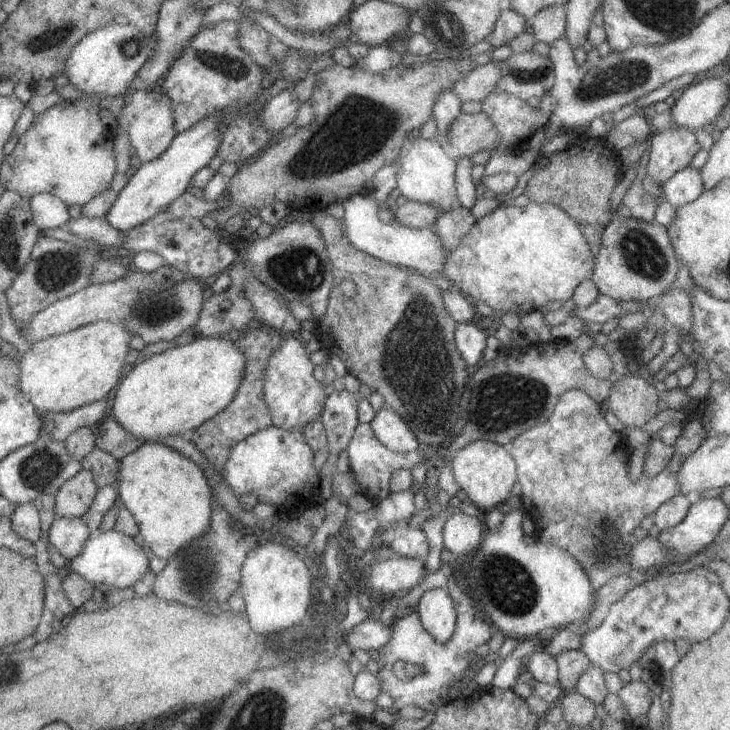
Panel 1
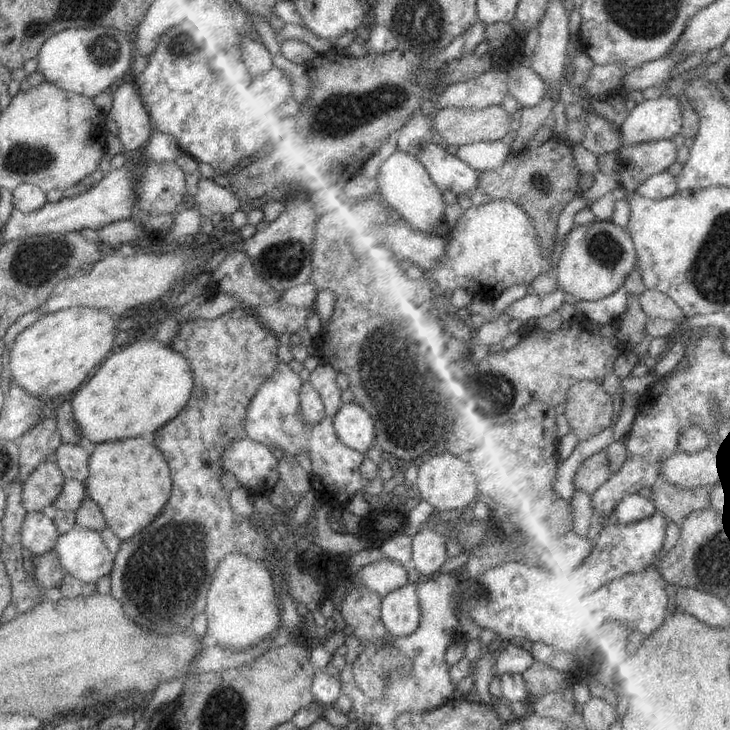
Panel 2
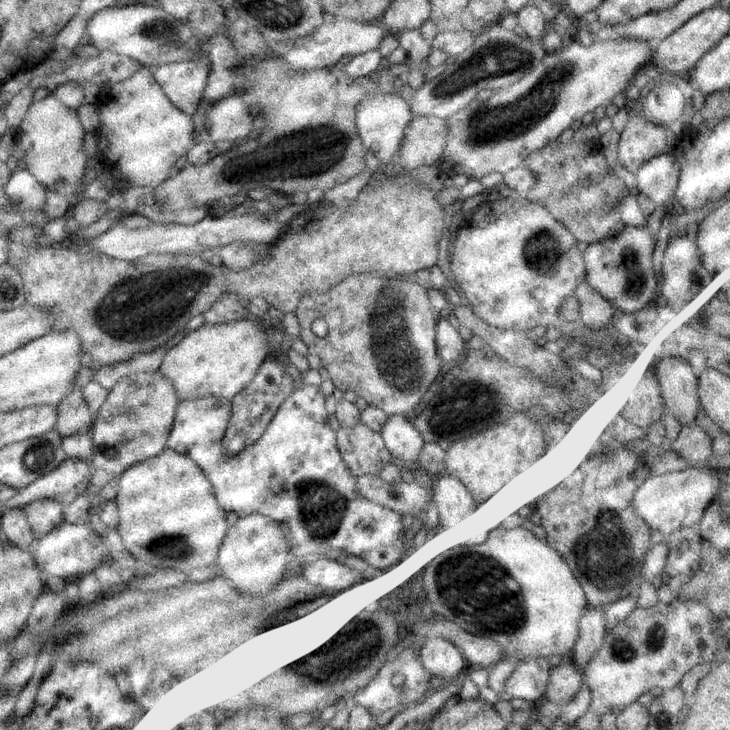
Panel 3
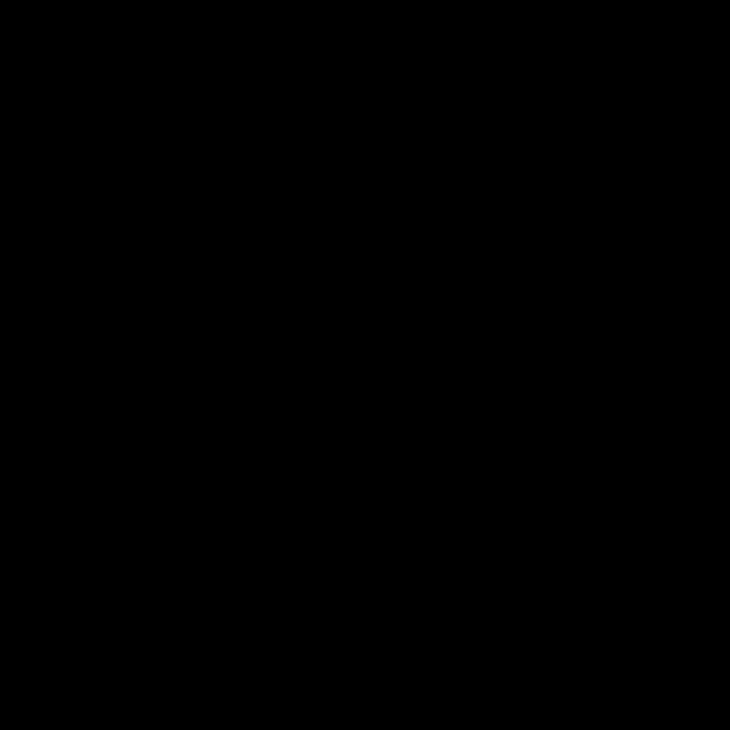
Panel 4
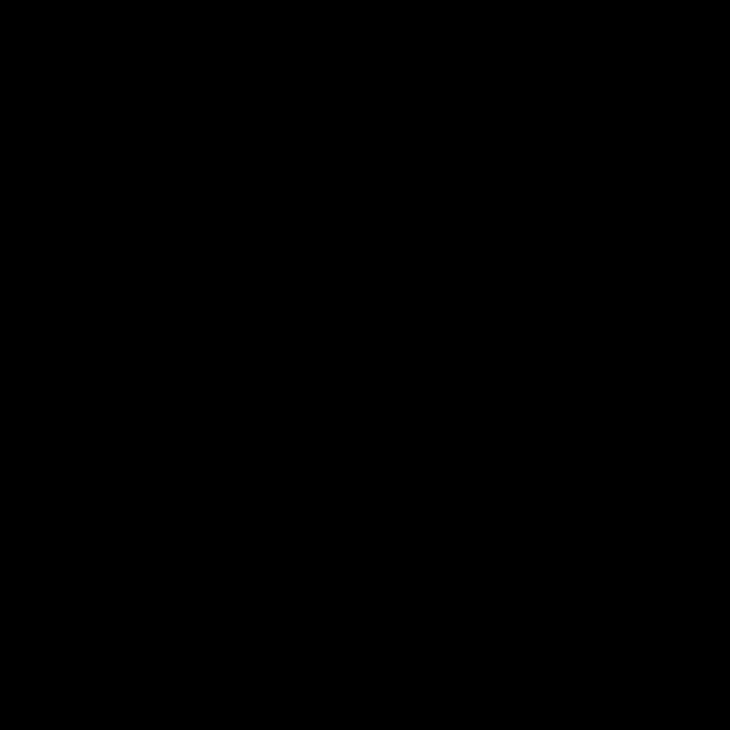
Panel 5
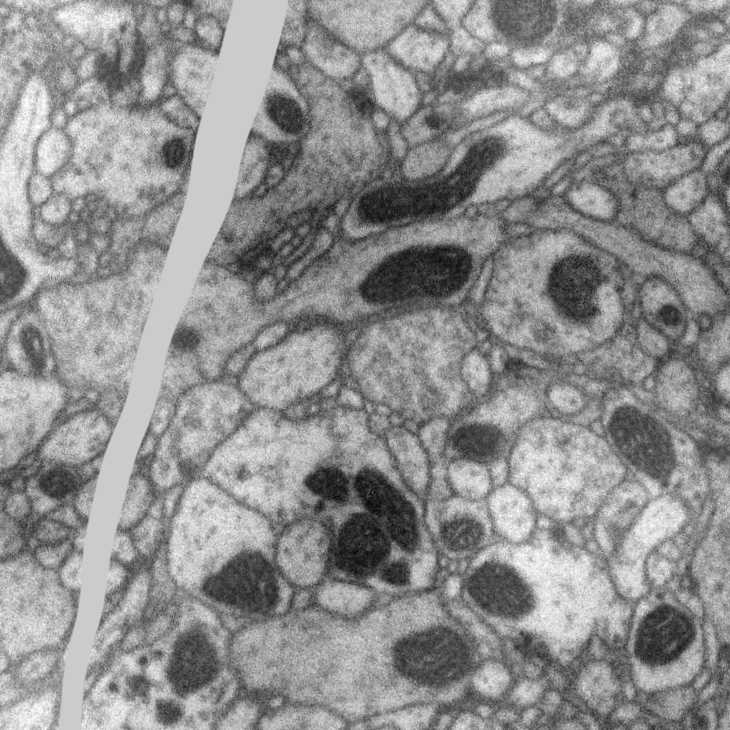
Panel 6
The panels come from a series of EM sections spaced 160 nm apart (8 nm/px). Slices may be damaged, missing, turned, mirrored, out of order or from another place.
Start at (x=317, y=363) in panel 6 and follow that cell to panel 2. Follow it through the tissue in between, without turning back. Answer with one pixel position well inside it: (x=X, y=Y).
(x=141, y=388)

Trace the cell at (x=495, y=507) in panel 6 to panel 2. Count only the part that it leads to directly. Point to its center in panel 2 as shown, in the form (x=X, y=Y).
(x=429, y=548)

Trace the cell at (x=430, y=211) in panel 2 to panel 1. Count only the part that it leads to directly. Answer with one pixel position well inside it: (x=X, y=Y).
(x=425, y=175)

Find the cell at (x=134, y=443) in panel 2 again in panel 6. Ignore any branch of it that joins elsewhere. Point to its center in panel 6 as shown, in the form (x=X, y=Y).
(x=222, y=552)

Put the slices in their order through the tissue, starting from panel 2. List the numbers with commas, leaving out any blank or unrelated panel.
2, 1, 3, 6

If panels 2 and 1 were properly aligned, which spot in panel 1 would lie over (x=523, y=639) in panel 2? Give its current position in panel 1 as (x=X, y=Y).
(x=566, y=625)

